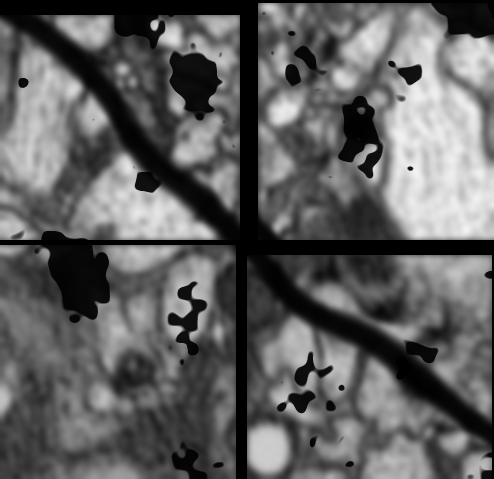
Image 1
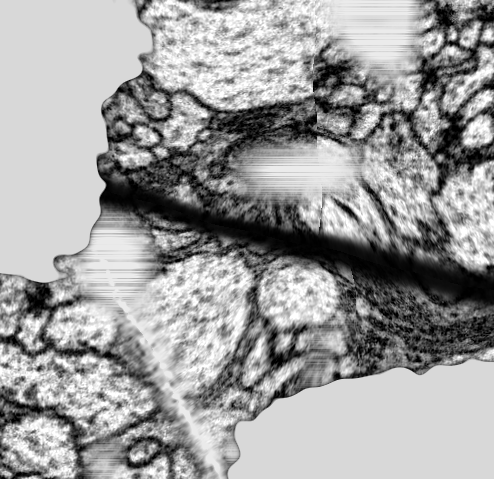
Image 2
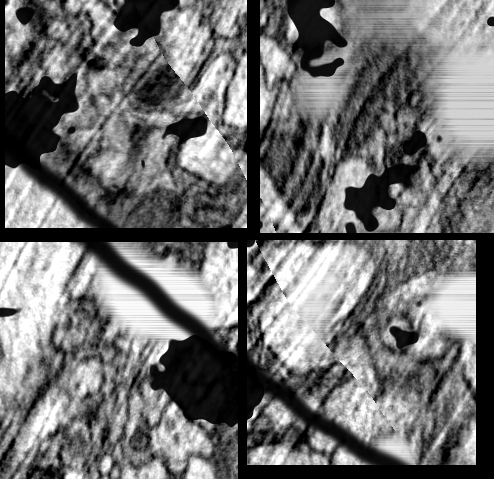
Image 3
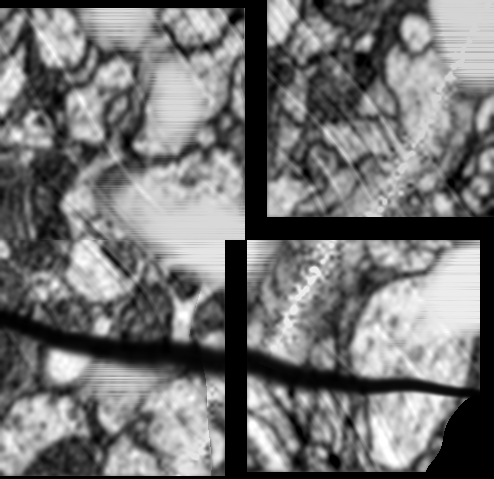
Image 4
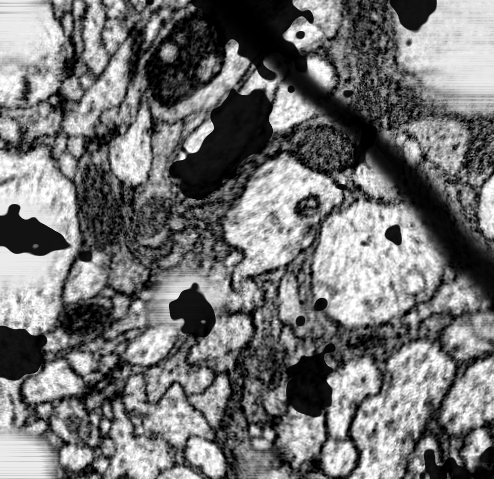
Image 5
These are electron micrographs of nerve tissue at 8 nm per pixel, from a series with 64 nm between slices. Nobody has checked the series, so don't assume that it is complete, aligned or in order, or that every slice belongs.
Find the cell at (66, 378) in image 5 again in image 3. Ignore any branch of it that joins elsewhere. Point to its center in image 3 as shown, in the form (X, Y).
(56, 409)

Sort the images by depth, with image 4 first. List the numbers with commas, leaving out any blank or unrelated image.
4, 2, 3, 1, 5

